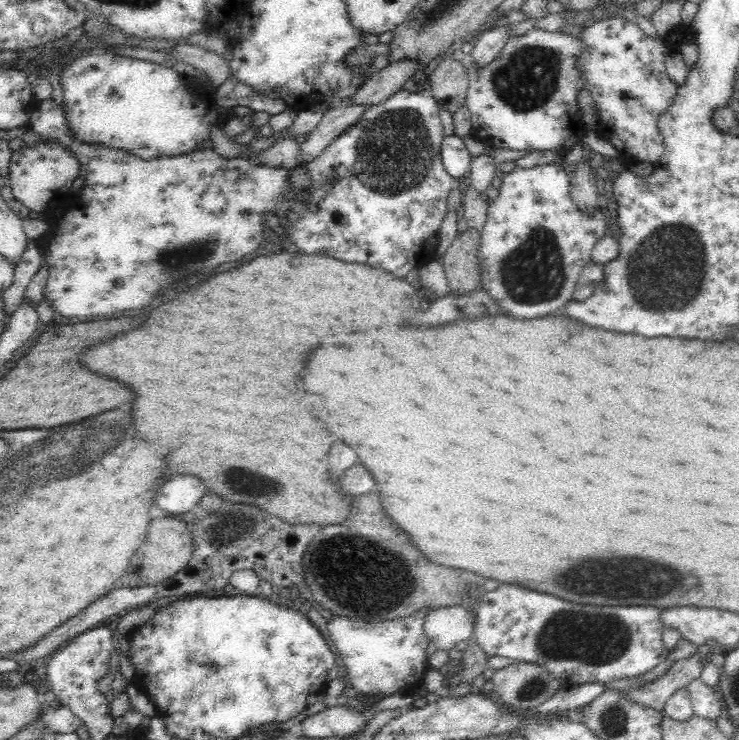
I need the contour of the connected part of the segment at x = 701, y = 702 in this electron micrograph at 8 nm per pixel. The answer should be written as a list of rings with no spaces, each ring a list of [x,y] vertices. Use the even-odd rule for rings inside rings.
[[[700,678],[689,682],[686,687],[691,696],[693,714],[717,722],[722,716],[719,691]]]

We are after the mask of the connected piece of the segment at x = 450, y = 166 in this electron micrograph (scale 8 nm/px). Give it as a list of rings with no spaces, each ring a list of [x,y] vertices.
[[[446,135],[441,144],[441,155],[443,165],[450,176],[467,178],[473,156],[467,149],[463,137]]]

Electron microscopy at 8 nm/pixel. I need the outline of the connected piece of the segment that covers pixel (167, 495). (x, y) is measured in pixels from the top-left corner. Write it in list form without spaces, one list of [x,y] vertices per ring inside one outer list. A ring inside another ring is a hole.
[[[172,476],[168,478],[168,482],[162,483],[155,494],[153,504],[166,510],[170,515],[179,515],[192,512],[197,506],[206,492],[206,486],[198,480],[198,478],[190,478],[190,476]]]

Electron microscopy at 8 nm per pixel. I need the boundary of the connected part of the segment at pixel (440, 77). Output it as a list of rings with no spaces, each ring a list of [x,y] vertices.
[[[445,56],[429,71],[429,83],[430,94],[450,114],[458,112],[465,105],[468,90],[466,63]]]

